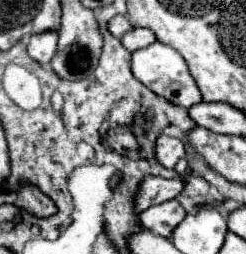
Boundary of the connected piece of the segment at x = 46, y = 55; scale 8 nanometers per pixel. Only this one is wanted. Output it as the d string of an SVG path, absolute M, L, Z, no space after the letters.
M47 31L43 34L35 34L29 38L27 52L29 56L39 62L41 66L49 66L53 54L57 50L58 34L57 32Z

